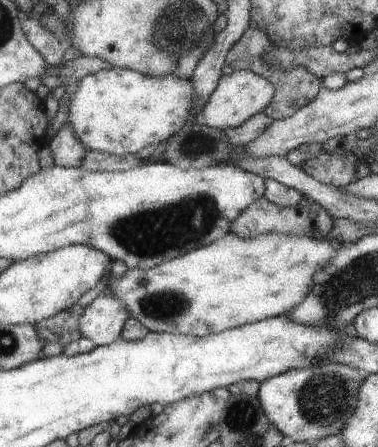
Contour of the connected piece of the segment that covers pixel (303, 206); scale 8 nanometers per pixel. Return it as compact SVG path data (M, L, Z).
M262 196L256 202L253 202L248 209L242 211L240 217L229 226L228 233L233 233L241 238L253 238L266 233L300 236L315 231L320 235L327 236L330 229L332 229L332 218L329 212L325 210L325 207L320 207L318 203L306 196L302 196L294 207L278 207L278 205L270 203L270 200L264 199L264 196Z

